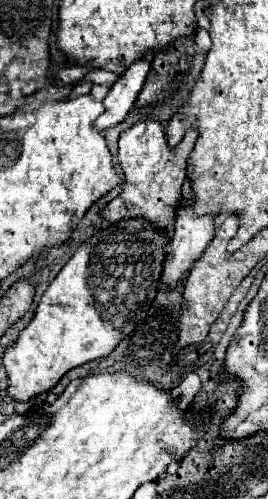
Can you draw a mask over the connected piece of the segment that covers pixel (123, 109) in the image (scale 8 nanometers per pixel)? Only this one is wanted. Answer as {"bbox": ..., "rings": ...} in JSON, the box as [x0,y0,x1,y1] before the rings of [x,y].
{"bbox":[95,58,151,130],"rings":[[[139,58],[123,72],[121,78],[115,80],[109,94],[103,100],[105,112],[95,120],[95,128],[99,128],[99,130],[113,128],[127,116],[127,112],[133,108],[133,104],[143,88],[149,68],[151,68],[151,60]]]}

